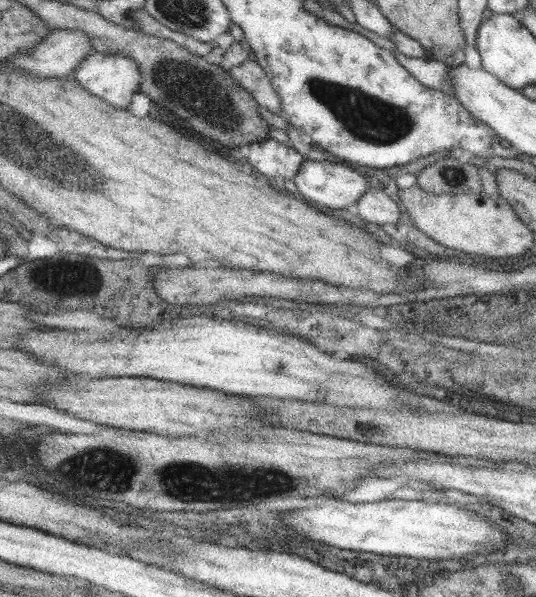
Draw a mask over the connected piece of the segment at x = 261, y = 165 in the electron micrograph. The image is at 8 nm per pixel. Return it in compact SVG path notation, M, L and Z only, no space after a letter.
M270 138L252 142L246 158L262 180L268 182L292 180L293 174L298 172L304 160L296 149Z

